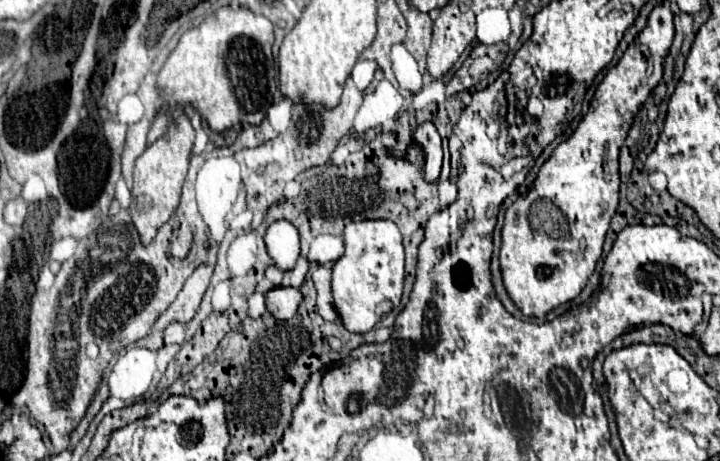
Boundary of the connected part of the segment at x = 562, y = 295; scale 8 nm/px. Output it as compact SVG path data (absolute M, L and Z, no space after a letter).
M656 6L656 8L652 10L650 18L648 18L646 30L642 30L642 32L638 34L636 42L628 46L628 50L626 50L624 56L622 56L622 60L620 60L620 62L606 74L606 78L600 82L600 86L598 86L598 90L596 90L594 98L590 103L590 110L588 110L588 114L582 118L582 122L578 124L576 132L574 132L568 140L564 140L564 142L554 150L554 154L544 162L544 166L540 168L538 178L534 180L534 184L532 184L532 188L530 188L530 192L528 192L528 202L526 202L526 206L518 206L518 202L514 202L514 206L510 208L508 218L512 218L512 220L504 220L504 228L502 228L500 268L502 268L502 276L504 276L504 286L506 286L508 294L510 294L510 298L514 300L514 304L516 304L526 316L536 318L545 317L552 308L574 300L576 296L580 296L580 292L584 290L588 278L592 276L592 272L594 272L594 268L596 268L600 256L602 256L602 244L604 244L606 232L608 232L608 228L610 228L610 220L612 220L612 216L616 214L616 208L618 208L618 202L620 202L620 172L618 172L620 146L624 144L624 140L626 140L626 136L628 136L628 130L630 130L630 126L632 126L632 122L634 122L634 116L638 114L640 106L646 102L646 98L652 94L652 90L654 90L654 88L660 84L660 80L662 80L662 74L664 74L664 58L668 56L668 50L670 50L670 46L672 46L672 40L674 40L674 16L672 16L672 12L670 12L668 6Z

